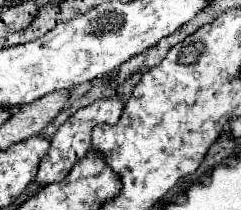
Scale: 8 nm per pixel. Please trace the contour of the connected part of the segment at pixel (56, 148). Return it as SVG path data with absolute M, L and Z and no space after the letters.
M114 97L114 99L102 99L102 101L96 101L96 103L80 109L80 111L76 111L72 117L68 117L68 121L52 137L50 149L48 149L46 157L40 161L40 165L38 165L36 183L44 187L44 185L50 185L54 181L62 181L70 173L72 165L76 165L90 151L90 135L92 135L92 129L96 125L102 125L102 123L116 125L116 121L120 119L122 107L124 107L124 103L118 97Z

